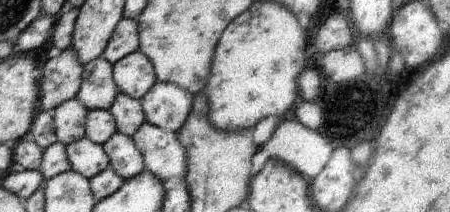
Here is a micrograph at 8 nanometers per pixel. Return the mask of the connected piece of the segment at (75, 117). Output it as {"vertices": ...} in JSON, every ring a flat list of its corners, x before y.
{"vertices":[[78,97,47,111,55,120,57,137,62,144,68,146,87,136,89,111]]}

